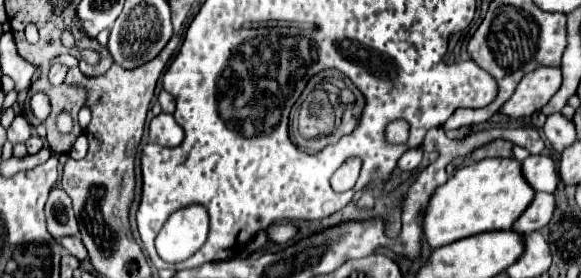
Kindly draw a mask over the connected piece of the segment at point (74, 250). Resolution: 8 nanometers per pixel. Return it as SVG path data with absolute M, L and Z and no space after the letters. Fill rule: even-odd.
M75 235L75 237L65 237L61 243L63 243L63 247L65 247L71 255L75 255L77 259L81 259L81 261L87 259L87 249L85 249L85 245L81 243L81 237L77 237L77 235Z

